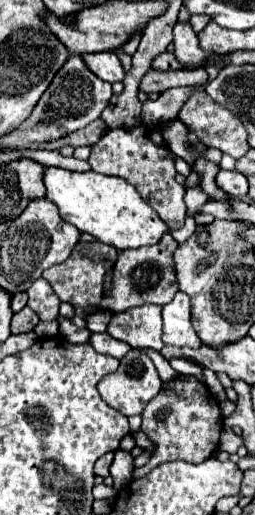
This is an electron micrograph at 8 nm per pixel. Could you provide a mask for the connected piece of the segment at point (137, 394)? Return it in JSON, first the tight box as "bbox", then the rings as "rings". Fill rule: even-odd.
{"bbox":[98,350,162,416],"rings":[[[130,350],[122,360],[120,360],[120,366],[116,372],[104,376],[100,382],[98,382],[98,392],[102,396],[102,400],[112,406],[114,410],[118,410],[120,414],[124,416],[134,416],[134,414],[142,414],[144,406],[160,392],[160,386],[162,386],[162,380],[150,360],[148,354],[140,352],[140,350]]]}

